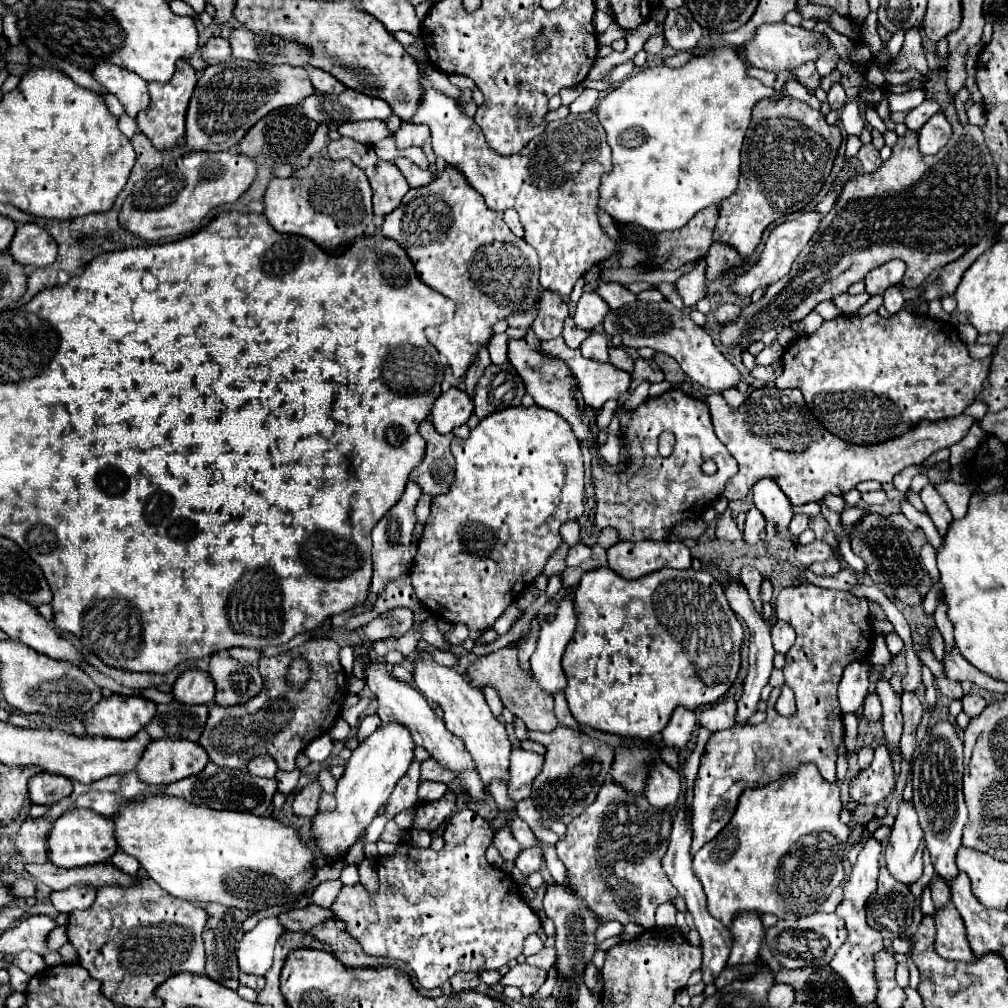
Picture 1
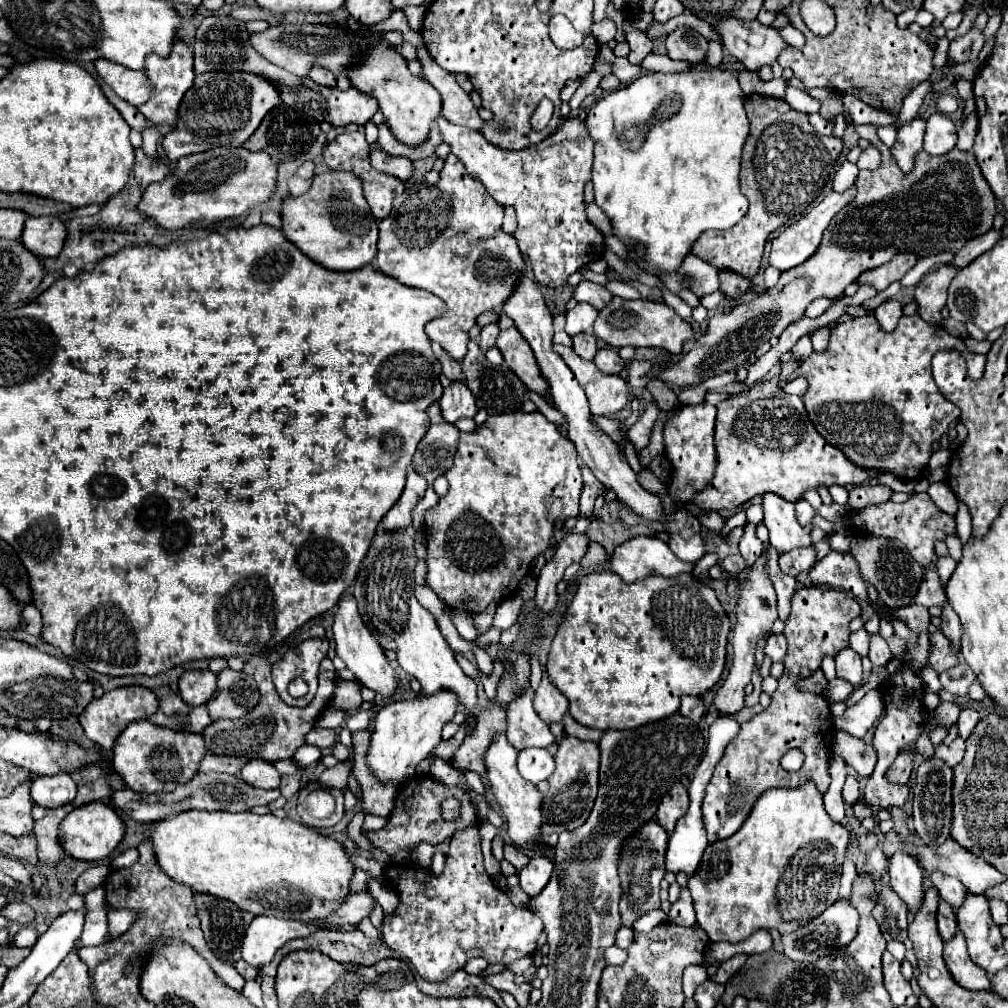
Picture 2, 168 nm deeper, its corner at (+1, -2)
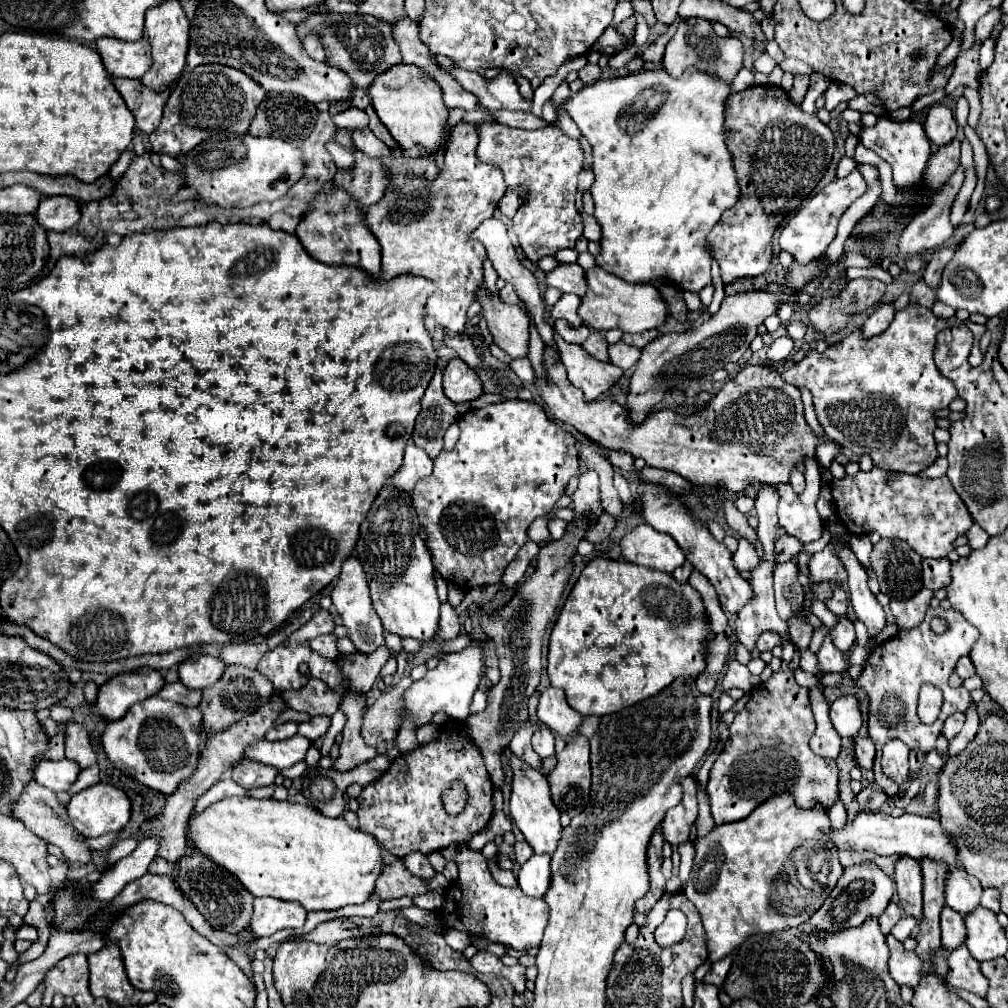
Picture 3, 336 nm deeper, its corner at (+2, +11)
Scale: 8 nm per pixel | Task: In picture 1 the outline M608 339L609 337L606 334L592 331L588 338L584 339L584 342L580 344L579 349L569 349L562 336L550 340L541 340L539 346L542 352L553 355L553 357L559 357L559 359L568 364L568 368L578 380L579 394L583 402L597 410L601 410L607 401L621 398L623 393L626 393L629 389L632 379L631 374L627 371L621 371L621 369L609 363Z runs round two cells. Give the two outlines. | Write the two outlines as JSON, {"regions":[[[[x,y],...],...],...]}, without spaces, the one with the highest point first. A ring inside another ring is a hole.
{"regions":[[[[592,331],[587,339],[580,344],[579,351],[585,359],[593,359],[600,362],[609,362],[608,341],[609,337],[604,333]]],[[[562,336],[555,339],[541,340],[541,351],[559,357],[568,364],[568,368],[573,372],[578,380],[578,388],[580,397],[586,405],[593,407],[593,409],[601,410],[604,403],[611,399],[621,398],[623,393],[629,389],[631,384],[631,374],[627,371],[621,371],[618,367],[612,366],[609,362],[600,362],[593,359],[585,359],[579,349],[569,349],[564,342]]]]}

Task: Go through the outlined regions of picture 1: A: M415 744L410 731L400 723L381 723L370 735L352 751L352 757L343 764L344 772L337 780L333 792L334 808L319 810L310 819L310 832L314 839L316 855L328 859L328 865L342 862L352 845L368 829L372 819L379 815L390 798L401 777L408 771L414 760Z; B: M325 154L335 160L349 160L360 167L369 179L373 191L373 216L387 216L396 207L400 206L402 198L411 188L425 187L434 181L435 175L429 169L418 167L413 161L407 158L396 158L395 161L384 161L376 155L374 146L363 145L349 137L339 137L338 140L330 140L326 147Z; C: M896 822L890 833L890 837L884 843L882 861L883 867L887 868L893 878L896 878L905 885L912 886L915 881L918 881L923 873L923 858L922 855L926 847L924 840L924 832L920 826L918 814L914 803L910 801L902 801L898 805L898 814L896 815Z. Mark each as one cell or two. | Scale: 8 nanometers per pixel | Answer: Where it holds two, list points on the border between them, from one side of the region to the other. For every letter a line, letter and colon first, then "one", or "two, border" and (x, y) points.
A: one
B: two, border (393, 161), (405, 181), (411, 187)
C: one

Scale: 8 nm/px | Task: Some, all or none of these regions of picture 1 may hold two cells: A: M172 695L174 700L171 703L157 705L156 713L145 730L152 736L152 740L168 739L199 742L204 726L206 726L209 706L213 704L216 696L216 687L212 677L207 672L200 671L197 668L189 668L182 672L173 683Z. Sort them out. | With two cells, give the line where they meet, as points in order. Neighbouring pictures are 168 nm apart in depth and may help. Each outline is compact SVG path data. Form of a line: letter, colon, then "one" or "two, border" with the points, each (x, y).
A: two, border (174, 700), (184, 704), (209, 705)

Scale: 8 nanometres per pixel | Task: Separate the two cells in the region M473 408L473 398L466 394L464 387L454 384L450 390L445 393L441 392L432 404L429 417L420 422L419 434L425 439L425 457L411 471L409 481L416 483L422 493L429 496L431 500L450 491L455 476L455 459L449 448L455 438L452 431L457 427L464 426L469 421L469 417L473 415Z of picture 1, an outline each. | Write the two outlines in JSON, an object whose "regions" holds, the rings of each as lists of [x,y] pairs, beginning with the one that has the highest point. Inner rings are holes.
{"regions":[[[[454,384],[434,401],[429,417],[438,433],[451,433],[469,421],[473,408],[473,398],[466,394],[464,387]]],[[[430,417],[420,422],[419,434],[425,439],[425,457],[414,468],[409,481],[416,483],[424,495],[435,500],[450,491],[455,476],[455,459],[450,452],[453,433],[440,434],[432,426]]]]}

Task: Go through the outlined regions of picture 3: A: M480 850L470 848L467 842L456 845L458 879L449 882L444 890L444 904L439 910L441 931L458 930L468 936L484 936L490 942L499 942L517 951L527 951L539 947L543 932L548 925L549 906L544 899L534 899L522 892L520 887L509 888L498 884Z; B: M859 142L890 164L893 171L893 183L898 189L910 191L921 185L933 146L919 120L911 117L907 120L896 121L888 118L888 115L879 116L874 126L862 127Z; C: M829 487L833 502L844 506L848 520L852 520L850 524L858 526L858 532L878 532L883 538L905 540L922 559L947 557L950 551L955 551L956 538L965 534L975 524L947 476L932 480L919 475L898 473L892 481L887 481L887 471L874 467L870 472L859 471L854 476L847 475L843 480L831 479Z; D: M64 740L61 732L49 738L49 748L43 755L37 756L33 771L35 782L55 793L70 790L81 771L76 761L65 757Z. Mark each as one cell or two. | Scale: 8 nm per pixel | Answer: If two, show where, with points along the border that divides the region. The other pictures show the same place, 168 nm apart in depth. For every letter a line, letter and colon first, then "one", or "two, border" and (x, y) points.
A: one
B: one
C: one
D: two, border (65, 757), (57, 760), (42, 759), (37, 762)

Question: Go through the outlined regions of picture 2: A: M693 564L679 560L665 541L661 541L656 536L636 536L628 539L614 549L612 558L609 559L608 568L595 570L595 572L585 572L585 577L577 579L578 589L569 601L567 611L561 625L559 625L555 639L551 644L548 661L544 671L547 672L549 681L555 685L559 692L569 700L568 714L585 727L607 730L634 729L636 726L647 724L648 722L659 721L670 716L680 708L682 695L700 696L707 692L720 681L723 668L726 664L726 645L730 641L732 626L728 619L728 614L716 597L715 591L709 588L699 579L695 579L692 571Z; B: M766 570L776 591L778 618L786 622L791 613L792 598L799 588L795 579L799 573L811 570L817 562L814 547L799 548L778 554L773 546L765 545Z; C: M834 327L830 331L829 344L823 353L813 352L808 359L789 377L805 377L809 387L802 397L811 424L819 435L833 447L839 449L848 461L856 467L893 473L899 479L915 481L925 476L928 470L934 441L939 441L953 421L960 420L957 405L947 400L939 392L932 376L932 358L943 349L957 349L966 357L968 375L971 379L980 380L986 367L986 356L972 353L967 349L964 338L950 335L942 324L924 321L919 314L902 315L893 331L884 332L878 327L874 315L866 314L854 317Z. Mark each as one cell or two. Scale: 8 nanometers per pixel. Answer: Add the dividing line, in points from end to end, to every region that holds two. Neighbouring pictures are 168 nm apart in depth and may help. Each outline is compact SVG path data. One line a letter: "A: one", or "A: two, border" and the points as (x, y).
A: two, border (608, 568), (626, 582), (644, 579), (651, 575), (670, 577), (685, 572), (691, 573)
B: two, border (779, 554), (777, 557), (778, 566), (784, 572), (794, 577)
C: one

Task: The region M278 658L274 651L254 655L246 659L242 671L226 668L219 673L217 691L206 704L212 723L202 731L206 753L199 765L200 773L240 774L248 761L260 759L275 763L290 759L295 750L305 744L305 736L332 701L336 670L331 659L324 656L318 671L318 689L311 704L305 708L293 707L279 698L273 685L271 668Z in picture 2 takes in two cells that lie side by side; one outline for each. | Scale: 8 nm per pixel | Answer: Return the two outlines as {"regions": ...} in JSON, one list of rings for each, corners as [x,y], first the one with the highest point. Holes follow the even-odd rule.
{"regions":[[[[271,651],[271,653],[254,655],[246,659],[247,663],[242,670],[255,680],[260,701],[246,716],[212,722],[202,731],[206,753],[199,765],[200,773],[240,774],[248,761],[260,759],[275,763],[280,759],[290,759],[295,750],[305,744],[305,736],[313,729],[317,717],[325,708],[328,708],[328,703],[332,701],[336,686],[336,670],[331,659],[324,656],[318,671],[318,689],[311,704],[305,708],[293,707],[279,698],[273,685],[271,668],[278,658],[278,653]]],[[[226,668],[217,677],[217,691],[207,701],[211,722],[234,720],[253,711],[260,701],[255,680],[242,671]]]]}

